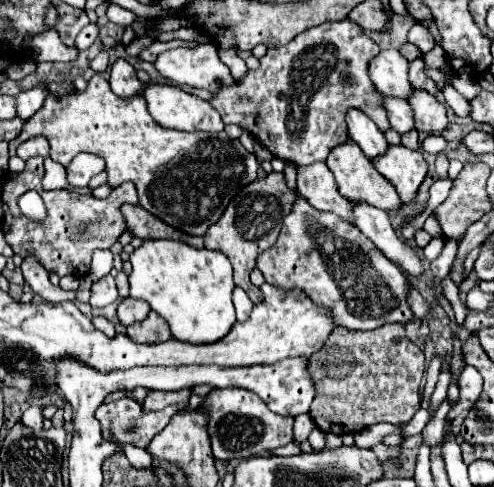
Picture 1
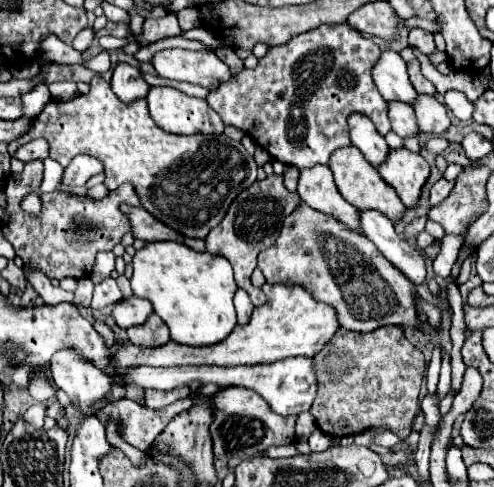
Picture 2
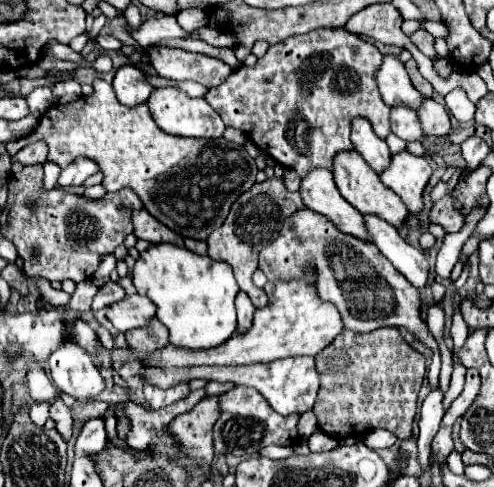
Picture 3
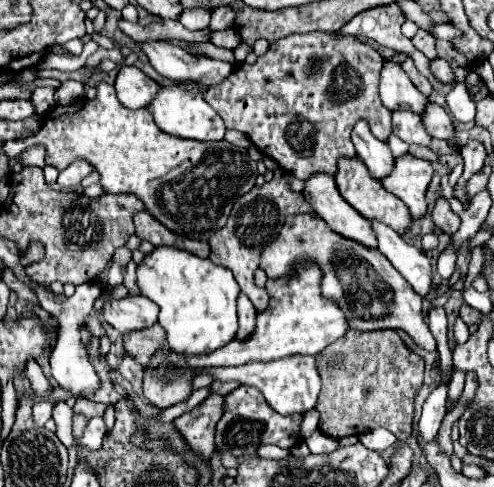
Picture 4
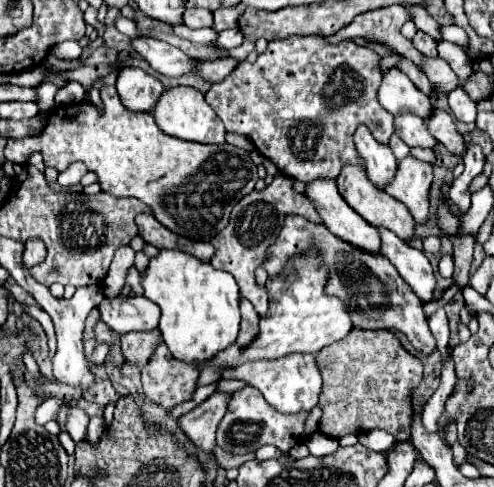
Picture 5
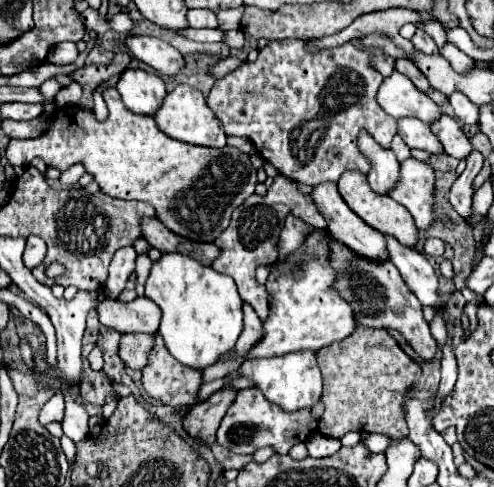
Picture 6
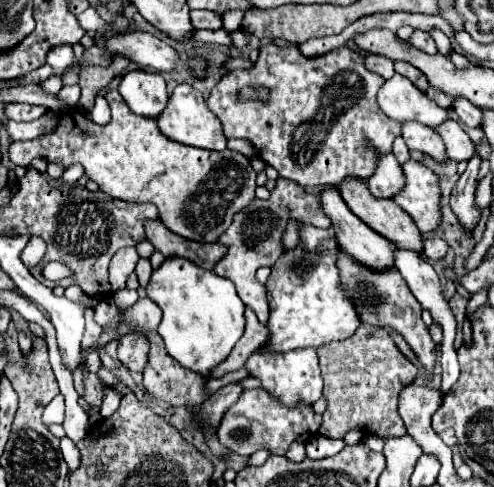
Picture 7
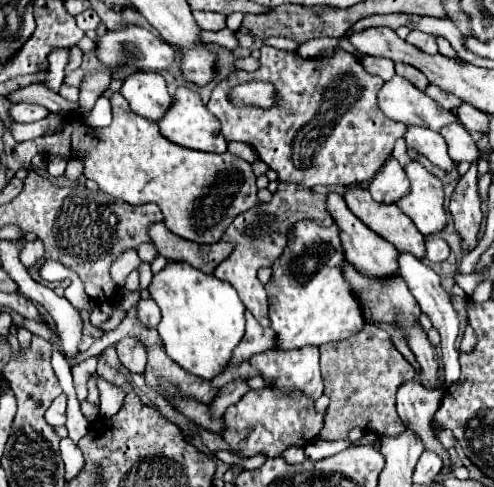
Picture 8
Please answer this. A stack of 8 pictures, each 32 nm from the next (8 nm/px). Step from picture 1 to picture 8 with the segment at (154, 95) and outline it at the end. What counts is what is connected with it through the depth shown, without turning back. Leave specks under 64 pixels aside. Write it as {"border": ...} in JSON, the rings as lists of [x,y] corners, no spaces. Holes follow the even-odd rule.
{"border":[[[180,86],[172,98],[172,104],[168,108],[168,112],[162,116],[162,120],[158,122],[160,132],[186,148],[194,148],[194,150],[204,150],[204,152],[226,152],[226,140],[220,132],[220,120],[216,120],[216,116],[212,116],[212,112],[208,112],[208,108],[204,106],[200,94],[190,88],[190,86]]]}

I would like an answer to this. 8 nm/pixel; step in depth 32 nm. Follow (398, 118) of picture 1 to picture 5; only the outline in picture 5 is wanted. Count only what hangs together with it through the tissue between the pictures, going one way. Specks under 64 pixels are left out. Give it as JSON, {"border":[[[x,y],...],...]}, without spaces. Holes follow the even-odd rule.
{"border":[[[412,114],[394,116],[394,128],[396,128],[396,134],[398,134],[408,146],[434,148],[434,144],[436,144],[436,138],[428,132],[426,122],[420,120],[420,116],[412,116]]]}

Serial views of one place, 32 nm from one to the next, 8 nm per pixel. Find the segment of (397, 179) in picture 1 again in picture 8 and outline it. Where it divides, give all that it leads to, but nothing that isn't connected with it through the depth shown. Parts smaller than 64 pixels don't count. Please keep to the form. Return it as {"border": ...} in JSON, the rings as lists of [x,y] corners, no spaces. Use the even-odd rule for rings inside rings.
{"border":[[[416,160],[408,162],[404,166],[404,172],[410,180],[410,192],[408,196],[404,196],[404,200],[396,202],[398,208],[412,218],[412,222],[424,236],[442,230],[446,226],[442,182]]]}

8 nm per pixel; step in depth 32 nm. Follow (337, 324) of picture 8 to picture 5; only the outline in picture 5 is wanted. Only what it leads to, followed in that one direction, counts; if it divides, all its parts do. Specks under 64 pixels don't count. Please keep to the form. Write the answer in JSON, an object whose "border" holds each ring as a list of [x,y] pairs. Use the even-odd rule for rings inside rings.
{"border":[[[316,254],[296,256],[288,264],[288,276],[268,278],[266,290],[270,292],[268,314],[258,322],[258,336],[246,348],[240,348],[236,342],[224,348],[208,360],[210,366],[240,366],[250,360],[274,360],[288,354],[316,354],[324,346],[342,340],[350,330],[352,322],[348,320],[348,308],[334,298],[324,294],[324,282],[328,278],[326,264]]]}

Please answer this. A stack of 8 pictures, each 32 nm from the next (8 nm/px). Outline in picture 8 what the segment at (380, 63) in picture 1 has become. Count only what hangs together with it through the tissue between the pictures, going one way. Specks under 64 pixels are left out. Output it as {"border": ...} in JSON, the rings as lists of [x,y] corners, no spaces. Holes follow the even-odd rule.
{"border":[[[394,76],[392,80],[384,82],[378,92],[378,104],[382,112],[396,122],[418,124],[436,132],[456,120],[450,110],[440,108],[432,98],[402,76]]]}

